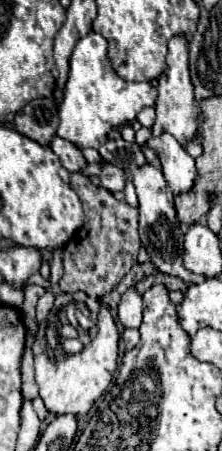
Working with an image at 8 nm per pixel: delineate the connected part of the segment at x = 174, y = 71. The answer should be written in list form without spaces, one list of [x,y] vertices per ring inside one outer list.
[[[173,36],[169,40],[169,52],[165,58],[165,72],[161,72],[159,76],[159,98],[155,102],[155,110],[157,110],[157,118],[153,124],[153,134],[161,134],[161,132],[169,132],[173,134],[181,144],[185,144],[187,140],[193,140],[193,136],[197,134],[199,128],[199,110],[195,106],[195,98],[193,98],[193,84],[189,78],[189,46],[185,36]]]

